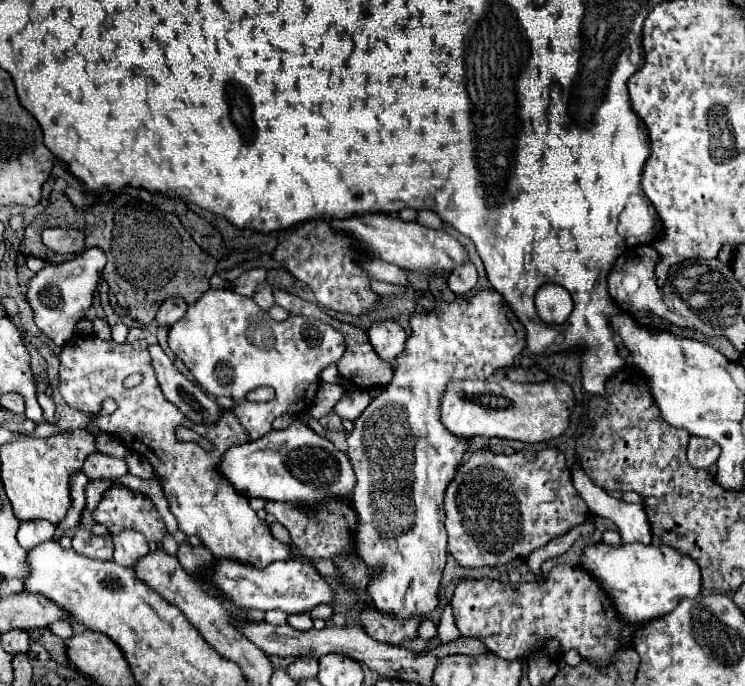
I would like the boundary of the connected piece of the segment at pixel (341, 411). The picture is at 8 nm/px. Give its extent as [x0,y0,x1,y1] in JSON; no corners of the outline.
[335,389,371,421]

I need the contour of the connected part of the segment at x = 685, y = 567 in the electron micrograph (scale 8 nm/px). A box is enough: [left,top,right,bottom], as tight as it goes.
[581,543,701,625]

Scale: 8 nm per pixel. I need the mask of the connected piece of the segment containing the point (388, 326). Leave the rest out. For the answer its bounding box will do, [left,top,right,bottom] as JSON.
[369,321,407,363]

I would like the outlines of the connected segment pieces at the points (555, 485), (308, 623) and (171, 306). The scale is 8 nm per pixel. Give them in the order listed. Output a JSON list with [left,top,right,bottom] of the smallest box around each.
[[445,447,589,567],[287,613,313,631],[155,299,187,327]]

